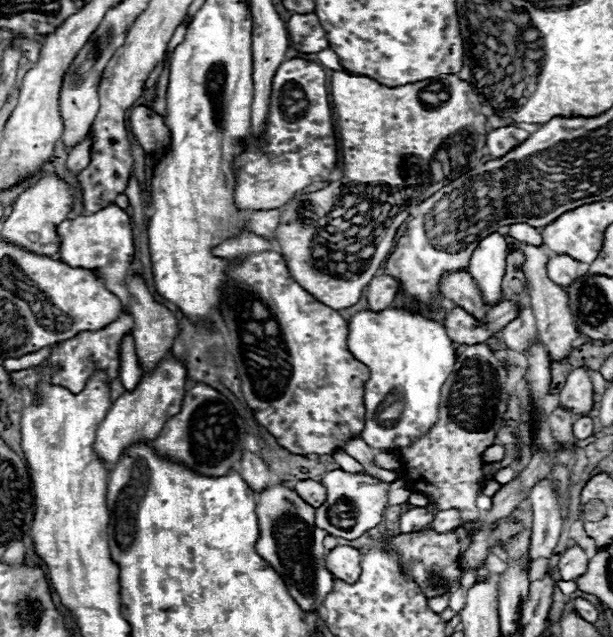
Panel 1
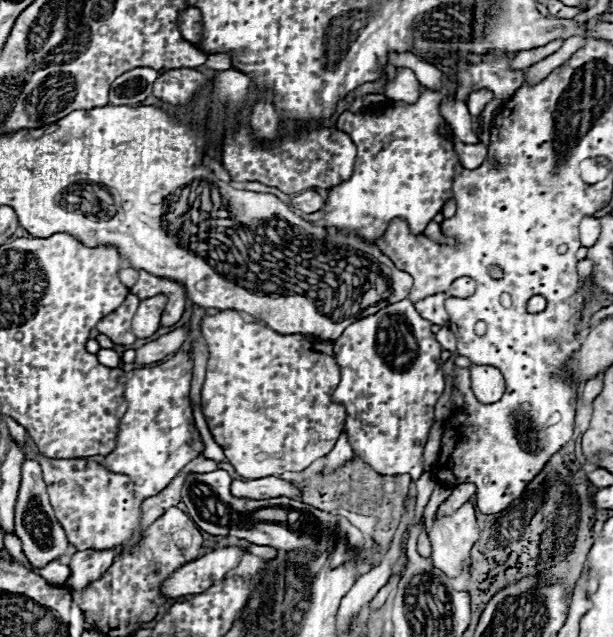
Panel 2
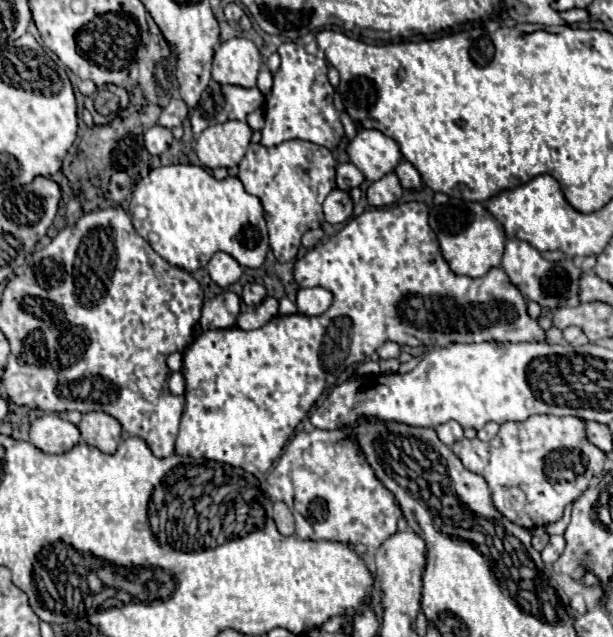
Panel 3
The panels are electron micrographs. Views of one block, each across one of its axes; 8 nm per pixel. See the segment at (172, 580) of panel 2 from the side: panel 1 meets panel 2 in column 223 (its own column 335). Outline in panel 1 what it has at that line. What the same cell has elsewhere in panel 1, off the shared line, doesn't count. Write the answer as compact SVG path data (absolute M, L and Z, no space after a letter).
M336 546L326 554L326 568L334 580L354 584L360 576L360 552L350 546Z

